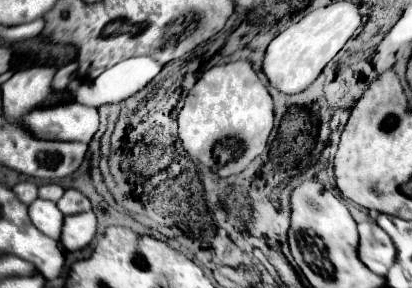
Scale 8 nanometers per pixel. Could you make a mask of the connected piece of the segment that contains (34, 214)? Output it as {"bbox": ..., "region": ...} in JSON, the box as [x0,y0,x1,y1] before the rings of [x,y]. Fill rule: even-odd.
{"bbox":[28,198,64,240],"region":[[[38,198],[28,206],[28,214],[30,214],[30,220],[38,226],[38,230],[42,234],[58,240],[58,236],[62,232],[64,214],[58,210],[58,206],[54,202]]]}

